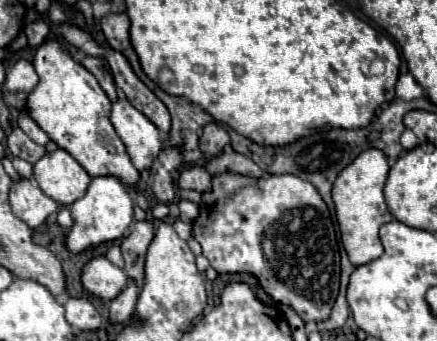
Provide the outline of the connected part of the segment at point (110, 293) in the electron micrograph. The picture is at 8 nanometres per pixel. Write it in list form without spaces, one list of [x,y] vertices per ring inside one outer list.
[[[95,256],[83,266],[81,282],[93,296],[103,300],[113,300],[125,288],[127,276],[105,256]]]

